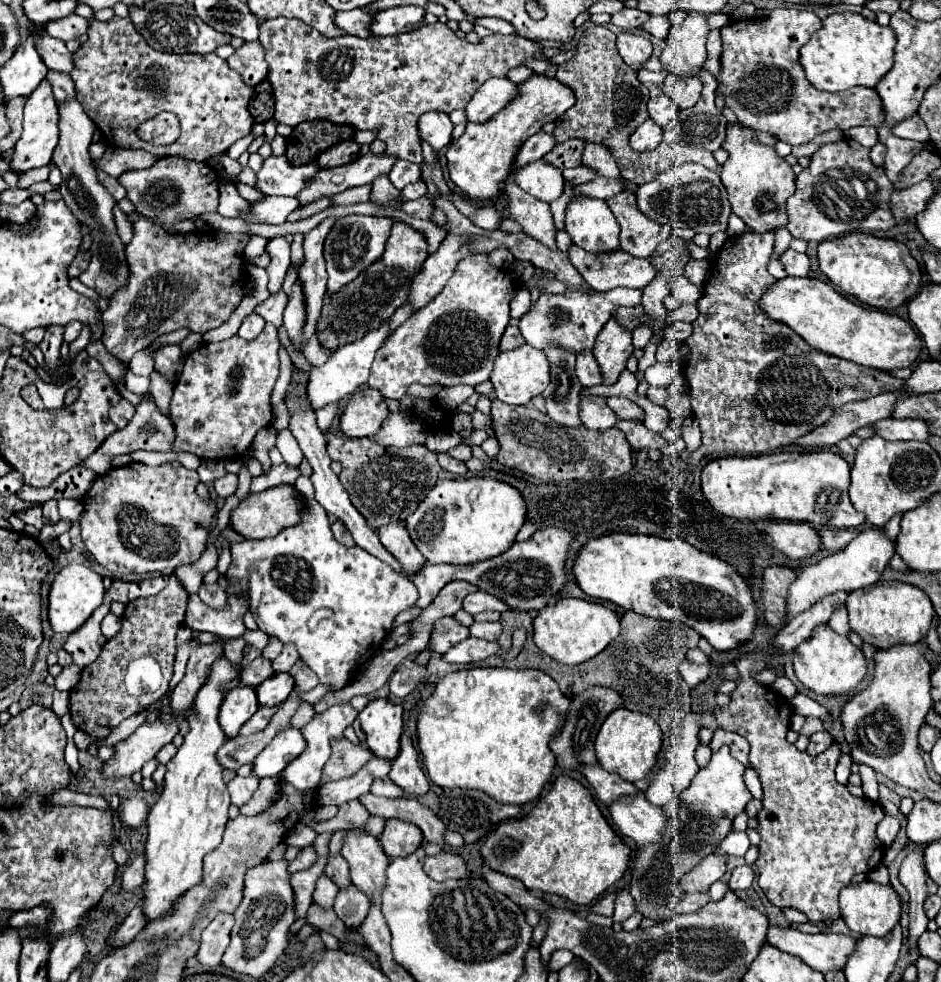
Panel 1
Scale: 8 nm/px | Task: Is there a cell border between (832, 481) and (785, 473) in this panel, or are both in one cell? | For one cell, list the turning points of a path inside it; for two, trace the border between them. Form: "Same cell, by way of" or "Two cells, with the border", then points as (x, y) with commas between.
Same cell, by way of (809, 474)

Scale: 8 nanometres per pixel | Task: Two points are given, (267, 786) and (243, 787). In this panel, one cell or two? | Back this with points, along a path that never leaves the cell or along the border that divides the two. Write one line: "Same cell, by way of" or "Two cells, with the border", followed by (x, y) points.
Two cells, with the border (240, 808), (249, 802), (255, 790), (257, 790), (259, 779)

